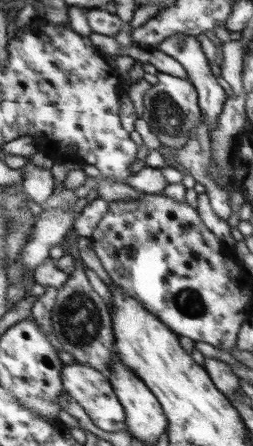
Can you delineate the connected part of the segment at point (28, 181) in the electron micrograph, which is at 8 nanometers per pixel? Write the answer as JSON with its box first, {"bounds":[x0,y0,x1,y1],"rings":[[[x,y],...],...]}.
{"bounds":[22,162,56,205],"rings":[[[27,162],[24,170],[22,187],[34,201],[43,205],[56,193],[55,175],[51,173],[51,170],[31,162]]]}

